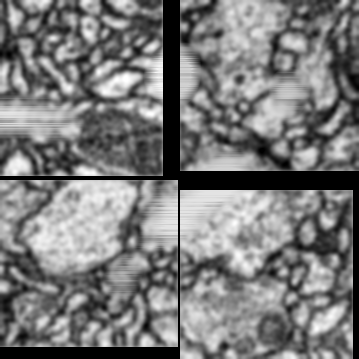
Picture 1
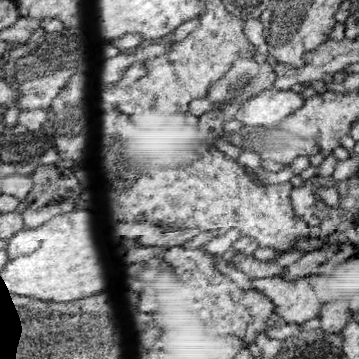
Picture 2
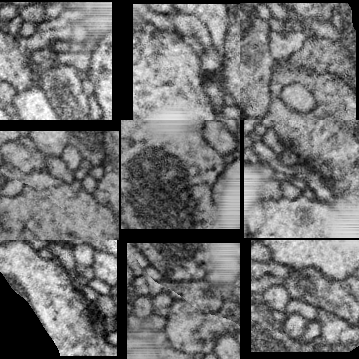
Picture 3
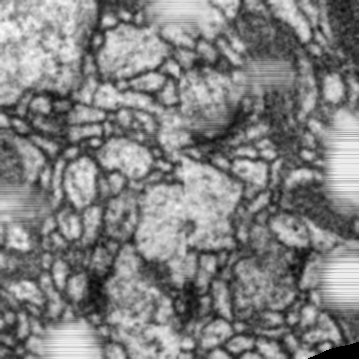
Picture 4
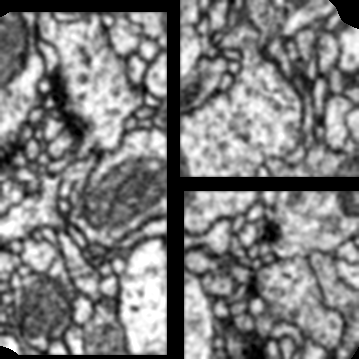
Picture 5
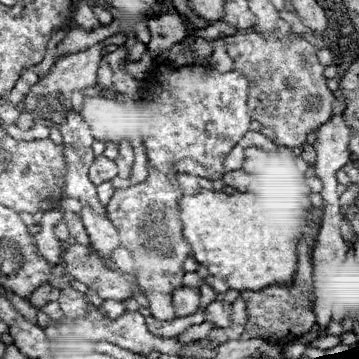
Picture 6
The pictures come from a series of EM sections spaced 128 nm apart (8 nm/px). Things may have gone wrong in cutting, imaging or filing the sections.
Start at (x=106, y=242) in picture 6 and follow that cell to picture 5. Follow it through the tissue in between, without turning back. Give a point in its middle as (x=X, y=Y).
(x=36, y=210)

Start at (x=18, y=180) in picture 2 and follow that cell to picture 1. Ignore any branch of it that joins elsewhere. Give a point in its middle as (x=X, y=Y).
(x=19, y=166)

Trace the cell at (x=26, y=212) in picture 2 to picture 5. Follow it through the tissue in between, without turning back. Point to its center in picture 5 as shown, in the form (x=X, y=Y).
(x=86, y=279)

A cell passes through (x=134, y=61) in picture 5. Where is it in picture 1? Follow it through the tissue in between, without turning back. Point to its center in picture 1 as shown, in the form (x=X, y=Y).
(x=283, y=63)

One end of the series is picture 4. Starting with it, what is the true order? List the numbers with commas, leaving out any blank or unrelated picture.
4, 6, 1, 5, 3, 2

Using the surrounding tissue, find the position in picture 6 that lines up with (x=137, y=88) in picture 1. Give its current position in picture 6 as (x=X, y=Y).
(x=106, y=233)

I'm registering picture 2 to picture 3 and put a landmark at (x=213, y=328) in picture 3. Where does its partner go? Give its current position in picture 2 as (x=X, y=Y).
(x=75, y=115)

